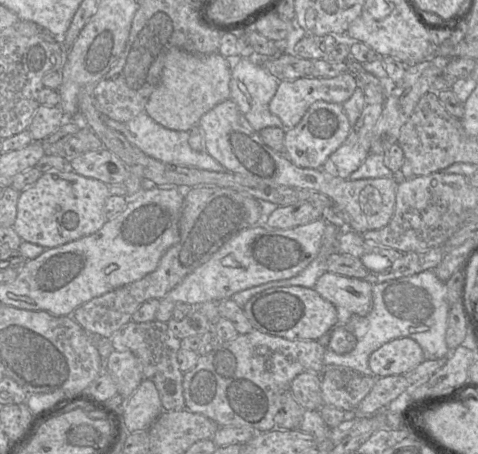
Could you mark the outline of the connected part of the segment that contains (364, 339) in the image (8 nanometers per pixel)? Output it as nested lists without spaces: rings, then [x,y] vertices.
[[[434,270],[374,284],[369,313],[365,316],[354,315],[345,325],[357,339],[357,344],[351,352],[340,355],[327,348],[330,333],[325,333],[316,340],[326,348],[323,357],[324,368],[346,367],[363,375],[376,377],[368,364],[370,355],[385,343],[401,337],[415,340],[421,346],[425,360],[448,357],[452,351],[446,343],[449,310],[446,285],[438,279]]]

